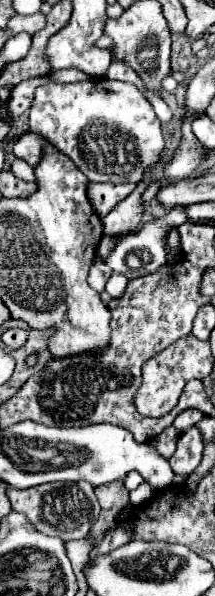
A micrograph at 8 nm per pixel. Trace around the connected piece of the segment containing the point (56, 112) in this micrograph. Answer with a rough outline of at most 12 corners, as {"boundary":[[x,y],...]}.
{"boundary":[[136,85],[38,87],[30,131],[92,183],[138,183],[164,151]]}

